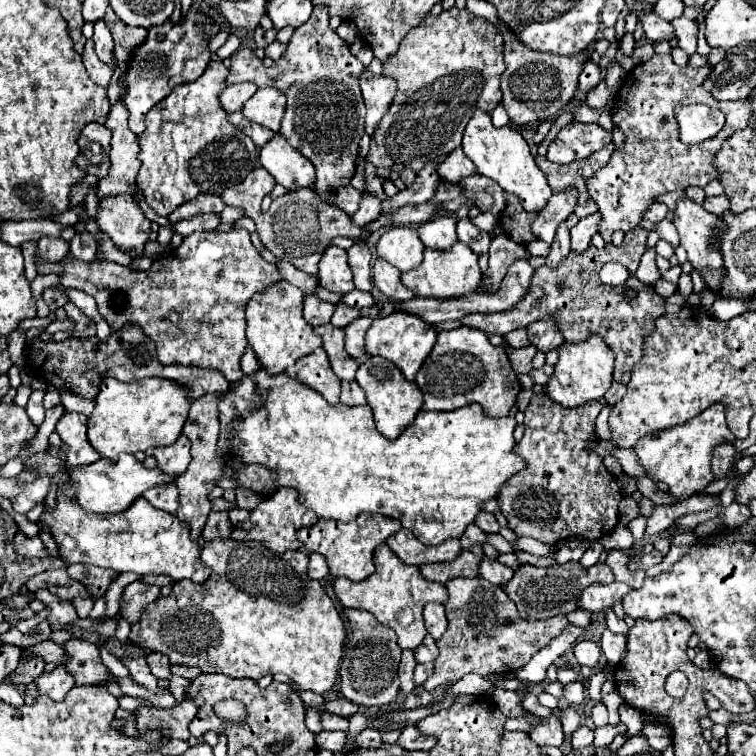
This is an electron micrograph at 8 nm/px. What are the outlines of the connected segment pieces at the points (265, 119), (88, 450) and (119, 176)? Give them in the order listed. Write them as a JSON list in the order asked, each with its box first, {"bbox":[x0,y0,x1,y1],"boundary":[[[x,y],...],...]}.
[{"bbox":[242,87,286,131],"boundary":[[[264,87],[264,89],[258,89],[242,105],[242,115],[272,131],[278,131],[284,109],[286,109],[286,95],[282,95],[274,87]]]},{"bbox":[56,411,100,467],"boundary":[[[66,411],[58,423],[56,423],[56,433],[60,435],[62,443],[68,445],[68,453],[66,453],[66,463],[68,467],[76,467],[76,465],[90,465],[94,461],[100,459],[100,455],[92,449],[92,445],[88,443],[86,437],[86,421],[88,417],[76,411]]]},{"bbox":[98,91,140,199],"boundary":[[[124,91],[110,107],[106,127],[112,129],[112,151],[108,177],[98,183],[98,199],[116,193],[132,193],[136,189],[136,175],[140,169],[138,137],[128,129],[128,109],[124,105]]]}]

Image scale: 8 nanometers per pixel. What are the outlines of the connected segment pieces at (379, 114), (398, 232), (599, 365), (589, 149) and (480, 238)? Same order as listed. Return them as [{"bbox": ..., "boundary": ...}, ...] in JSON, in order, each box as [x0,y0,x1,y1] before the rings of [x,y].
[{"bbox":[360,69,396,135],"boundary":[[[368,69],[360,75],[360,91],[366,103],[366,133],[374,135],[378,121],[386,115],[394,95],[396,95],[396,81],[382,75],[372,75]]]},{"bbox":[376,227,424,271],"boundary":[[[392,227],[376,243],[376,253],[400,271],[410,271],[420,265],[424,245],[414,227]]]},{"bbox":[546,335,614,407],"boundary":[[[590,335],[580,343],[562,343],[560,345],[560,359],[554,365],[554,373],[546,383],[548,395],[560,403],[562,407],[578,407],[586,401],[600,399],[610,383],[612,383],[612,369],[614,369],[614,353],[604,345],[600,335]]]},{"bbox":[546,123,612,163],"boundary":[[[568,123],[550,143],[546,159],[554,163],[572,163],[590,157],[594,151],[606,147],[610,141],[612,133],[596,123]]]},{"bbox":[458,217,492,255],"boundary":[[[470,217],[458,219],[458,239],[466,243],[476,255],[488,253],[488,247],[492,241],[492,237],[486,231],[480,231],[476,225],[472,225]]]}]

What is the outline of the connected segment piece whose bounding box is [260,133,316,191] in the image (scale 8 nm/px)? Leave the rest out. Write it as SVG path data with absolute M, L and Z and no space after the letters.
M276 133L262 149L260 149L262 165L272 173L276 183L294 191L300 187L314 187L314 165L302 157L282 133Z

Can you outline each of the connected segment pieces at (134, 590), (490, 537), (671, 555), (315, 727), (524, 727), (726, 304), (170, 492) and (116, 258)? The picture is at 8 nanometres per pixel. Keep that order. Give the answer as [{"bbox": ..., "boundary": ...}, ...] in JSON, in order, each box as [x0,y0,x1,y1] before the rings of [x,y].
[{"bbox":[120,581,160,621],"boundary":[[[134,581],[130,583],[120,599],[120,615],[124,619],[138,621],[138,613],[142,613],[144,605],[156,601],[160,597],[160,587],[156,585],[146,585],[144,581]]]},{"bbox":[486,533,512,553],"boundary":[[[488,533],[488,535],[486,535],[486,541],[488,541],[498,553],[510,553],[510,551],[512,551],[512,545],[510,545],[500,533]]]},{"bbox":[646,545,691,577],"boundary":[[[671,545],[668,554],[664,557],[663,561],[653,567],[650,567],[646,571],[647,577],[654,577],[660,573],[669,571],[674,563],[679,561],[684,555],[688,554],[691,545],[687,546],[676,546]]]},{"bbox":[305,708,322,734],"boundary":[[[315,708],[308,709],[305,714],[305,724],[306,727],[315,734],[322,731],[320,725],[320,712]]]},{"bbox":[504,715,538,733],"boundary":[[[526,715],[526,717],[522,717],[522,719],[506,719],[506,723],[504,723],[504,727],[508,729],[508,731],[524,731],[524,733],[530,733],[530,729],[532,729],[532,725],[538,725],[538,717],[536,715]]]},{"bbox":[710,299,746,319],"boundary":[[[716,299],[716,303],[710,309],[710,315],[714,319],[732,319],[736,315],[742,315],[746,311],[746,301],[738,299]]]},{"bbox":[144,485,178,513],"boundary":[[[170,485],[170,489],[148,489],[144,493],[144,499],[156,507],[156,509],[162,509],[166,513],[176,513],[178,509],[178,489],[176,485]]]},{"bbox":[99,233,133,268],"boundary":[[[103,233],[102,241],[99,250],[104,260],[108,262],[115,262],[120,265],[131,268],[133,259],[124,252],[116,249],[114,243],[106,233]]]}]

